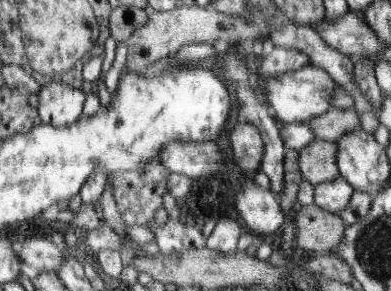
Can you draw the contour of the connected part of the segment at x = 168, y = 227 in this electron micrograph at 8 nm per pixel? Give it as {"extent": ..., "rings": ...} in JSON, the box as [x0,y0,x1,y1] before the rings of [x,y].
{"extent":[152,220,205,253],"rings":[[[169,220],[164,225],[152,223],[153,233],[160,253],[181,253],[205,247],[205,236],[201,230],[190,223]]]}

